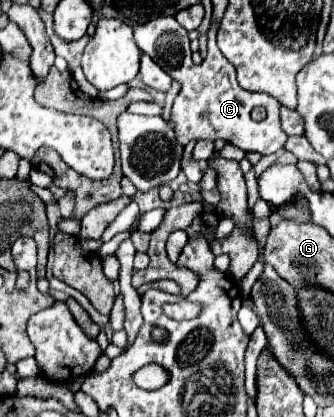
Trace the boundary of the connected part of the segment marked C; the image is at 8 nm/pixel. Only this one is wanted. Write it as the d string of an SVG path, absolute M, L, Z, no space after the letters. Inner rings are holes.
M160 17L136 25L134 39L140 51L148 53L172 79L180 81L180 93L174 99L172 115L170 115L170 123L174 127L174 135L178 143L186 145L198 139L226 139L228 143L240 147L242 151L258 151L260 155L276 153L278 149L284 147L288 135L280 127L280 117L278 117L280 103L270 95L244 91L238 85L236 69L232 67L232 63L228 63L228 59L224 59L224 55L216 47L214 27L210 27L208 33L208 55L198 67L190 57L188 31L174 17ZM256 105L262 105L268 111L268 117L260 123L250 117L250 111Z

